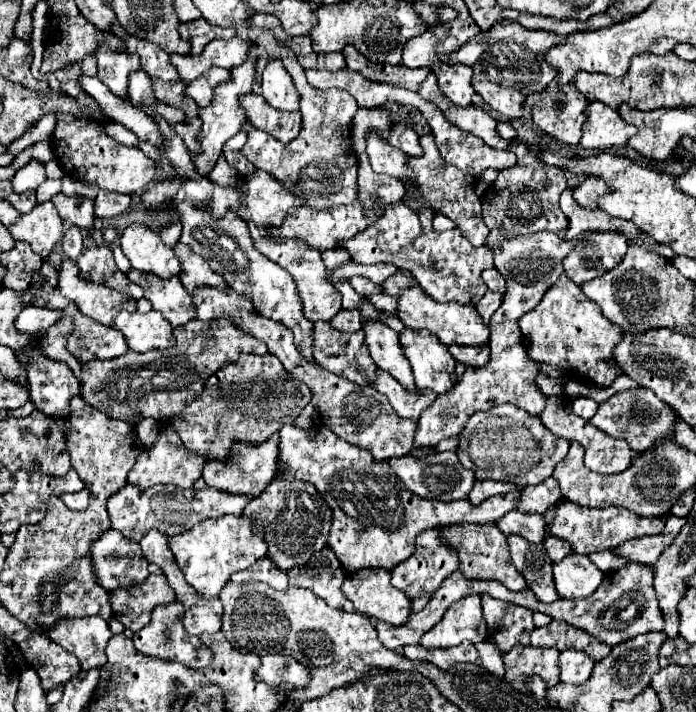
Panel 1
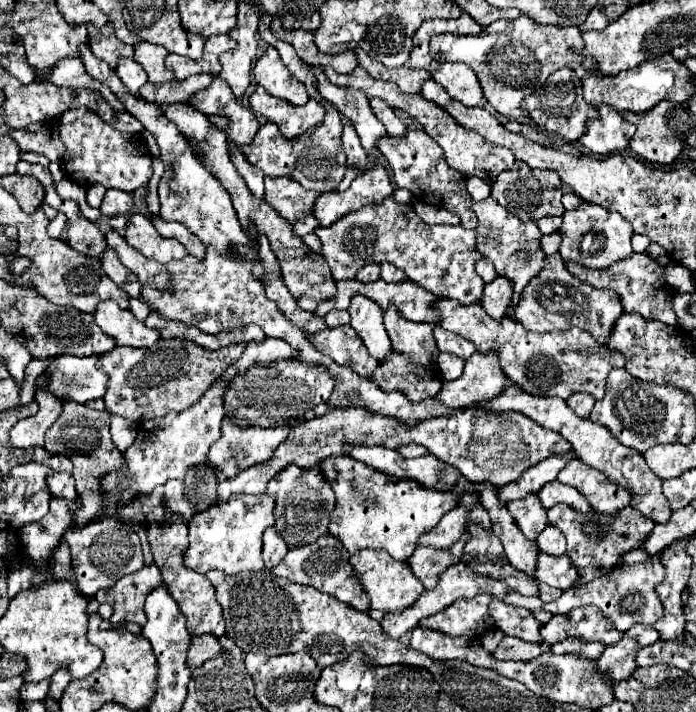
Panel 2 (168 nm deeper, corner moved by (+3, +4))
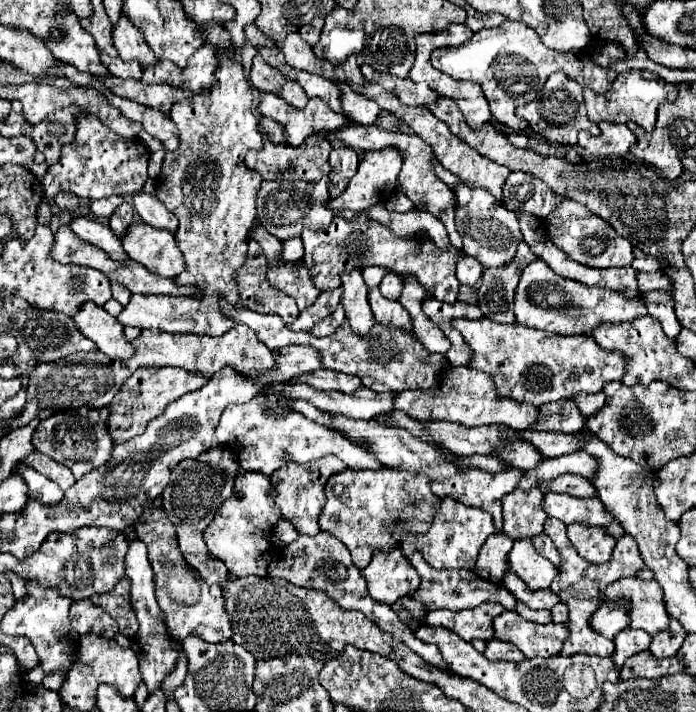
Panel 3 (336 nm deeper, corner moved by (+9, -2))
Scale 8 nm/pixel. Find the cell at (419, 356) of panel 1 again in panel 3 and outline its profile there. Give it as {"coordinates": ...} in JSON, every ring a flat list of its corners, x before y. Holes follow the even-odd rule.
{"coordinates":[[373,289,373,291,369,291,369,305,373,309,373,315,375,315,377,323,387,325,387,327,405,329,405,331,413,333,411,319,407,315,405,307,401,307,399,301,389,301,381,295,379,289]]}

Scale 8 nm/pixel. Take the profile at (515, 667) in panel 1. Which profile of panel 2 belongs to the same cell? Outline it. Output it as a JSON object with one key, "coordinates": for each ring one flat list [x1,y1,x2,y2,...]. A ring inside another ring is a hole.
{"coordinates":[[503,637,493,655,499,661,531,661,539,657,539,653,541,653,539,643,525,643,517,637]]}

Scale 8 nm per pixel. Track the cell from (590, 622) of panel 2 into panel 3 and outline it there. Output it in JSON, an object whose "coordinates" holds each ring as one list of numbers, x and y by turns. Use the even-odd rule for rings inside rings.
{"coordinates":[[621,601,617,605,601,605,595,613,593,619,589,619,589,625,599,633,605,635,607,639,615,639,615,635,629,625,627,617,627,603]]}

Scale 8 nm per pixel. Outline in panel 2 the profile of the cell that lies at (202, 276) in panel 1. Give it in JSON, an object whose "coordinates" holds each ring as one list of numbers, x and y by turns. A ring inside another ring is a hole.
{"coordinates":[[159,215,151,219,155,229,163,235,163,237,171,237,171,239,177,239,185,249,187,253,195,255,195,257,203,257,203,249,205,245,199,241,197,235,193,235,183,223,177,223,177,221,163,221]]}

